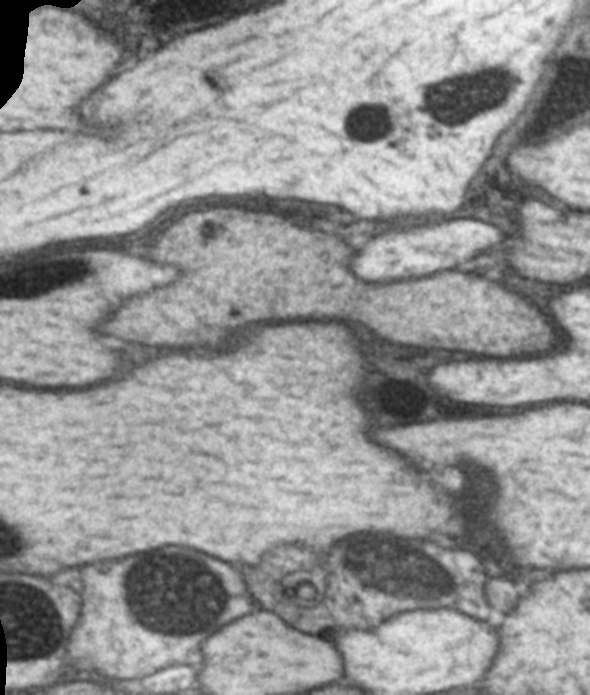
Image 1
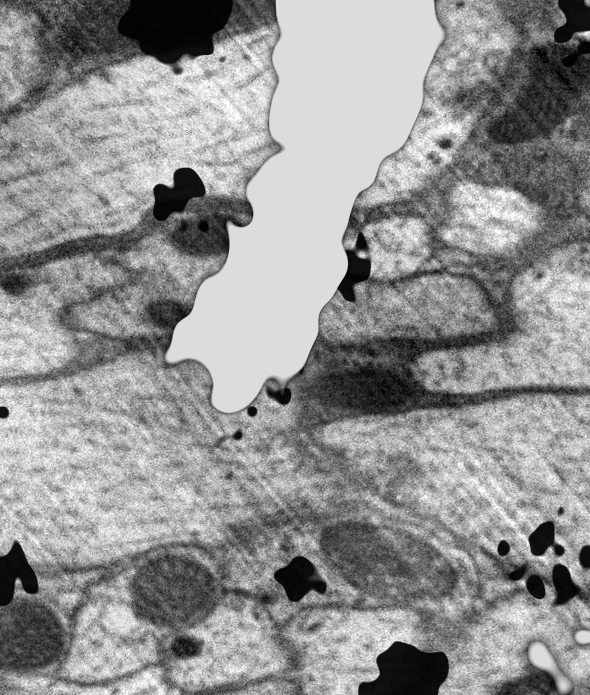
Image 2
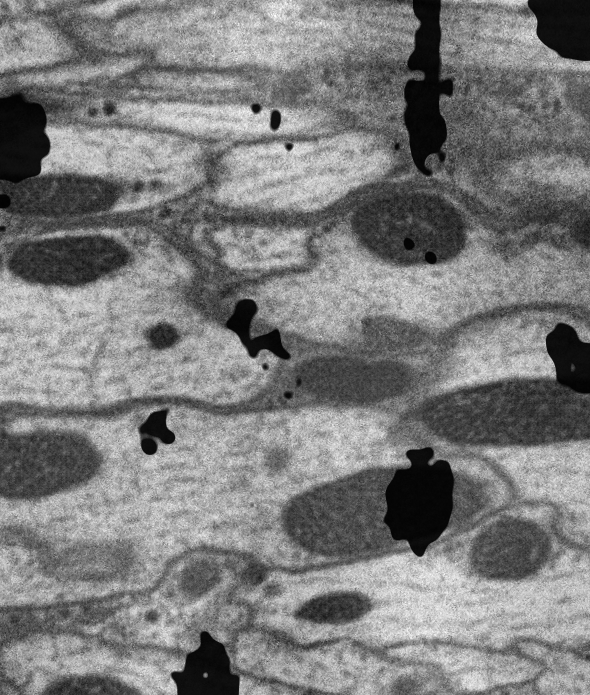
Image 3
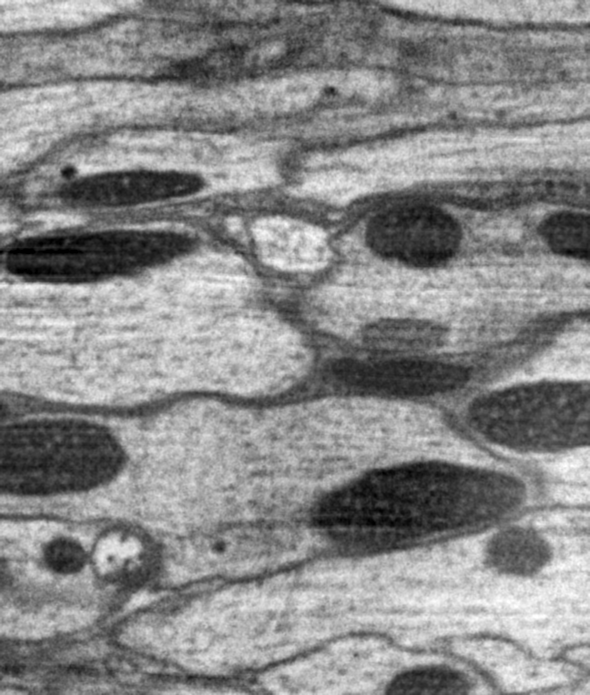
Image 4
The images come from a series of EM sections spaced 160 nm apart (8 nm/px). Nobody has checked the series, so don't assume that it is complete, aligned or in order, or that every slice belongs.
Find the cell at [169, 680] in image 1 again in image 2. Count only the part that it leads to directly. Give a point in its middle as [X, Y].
[150, 684]

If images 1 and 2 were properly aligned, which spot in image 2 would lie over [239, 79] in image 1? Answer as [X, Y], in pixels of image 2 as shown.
[240, 91]

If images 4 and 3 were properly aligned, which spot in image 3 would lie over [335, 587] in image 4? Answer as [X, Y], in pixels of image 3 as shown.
[334, 585]

